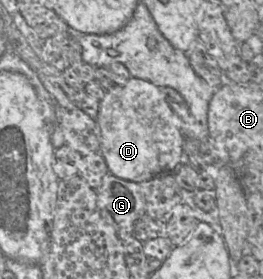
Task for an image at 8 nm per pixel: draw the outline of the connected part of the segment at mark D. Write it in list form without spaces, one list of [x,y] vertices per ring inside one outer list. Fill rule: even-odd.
[[[130,77],[125,85],[107,89],[99,102],[96,118],[99,127],[100,150],[109,173],[135,183],[142,183],[164,172],[175,172],[184,161],[184,133],[179,118],[165,100],[161,89],[150,81]]]

